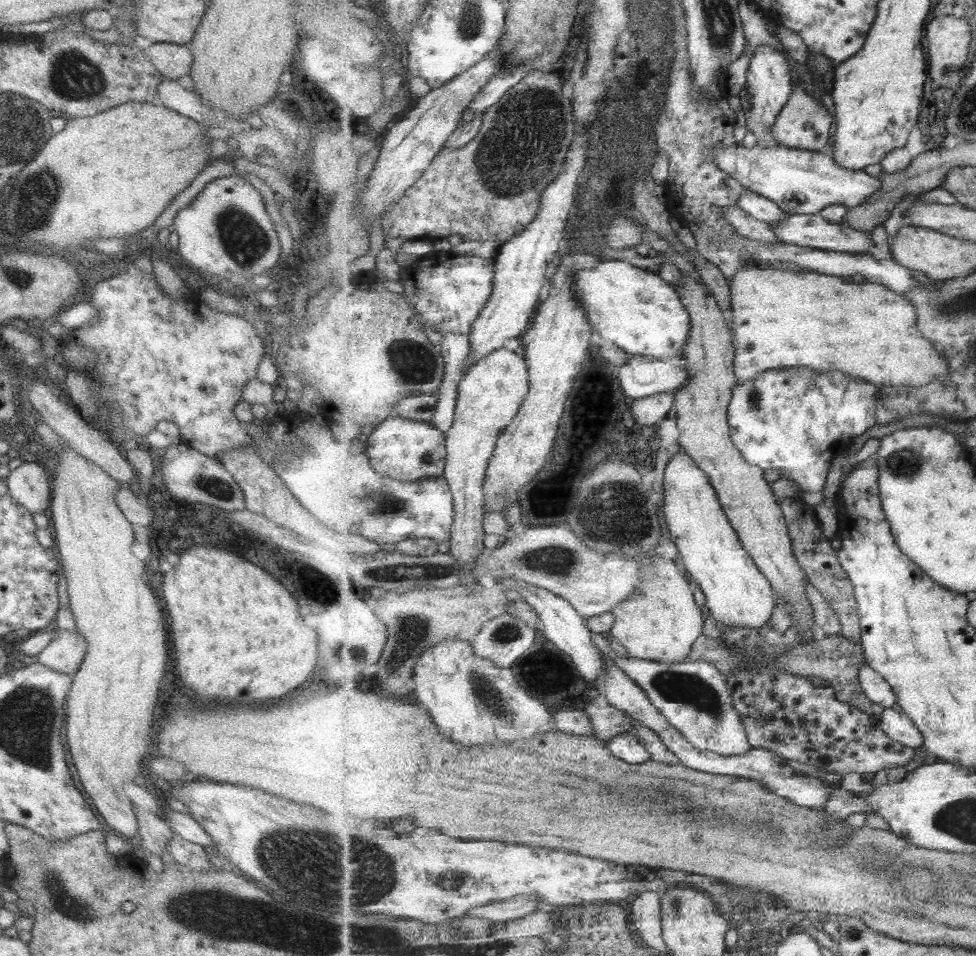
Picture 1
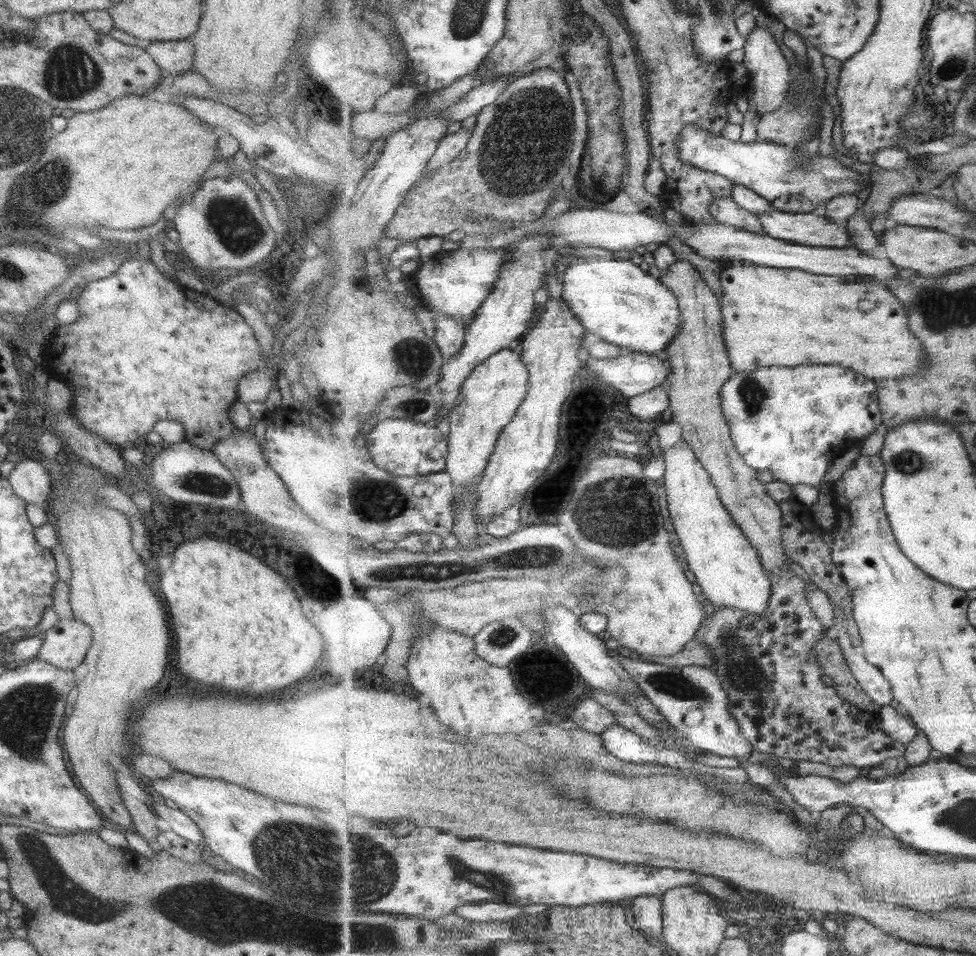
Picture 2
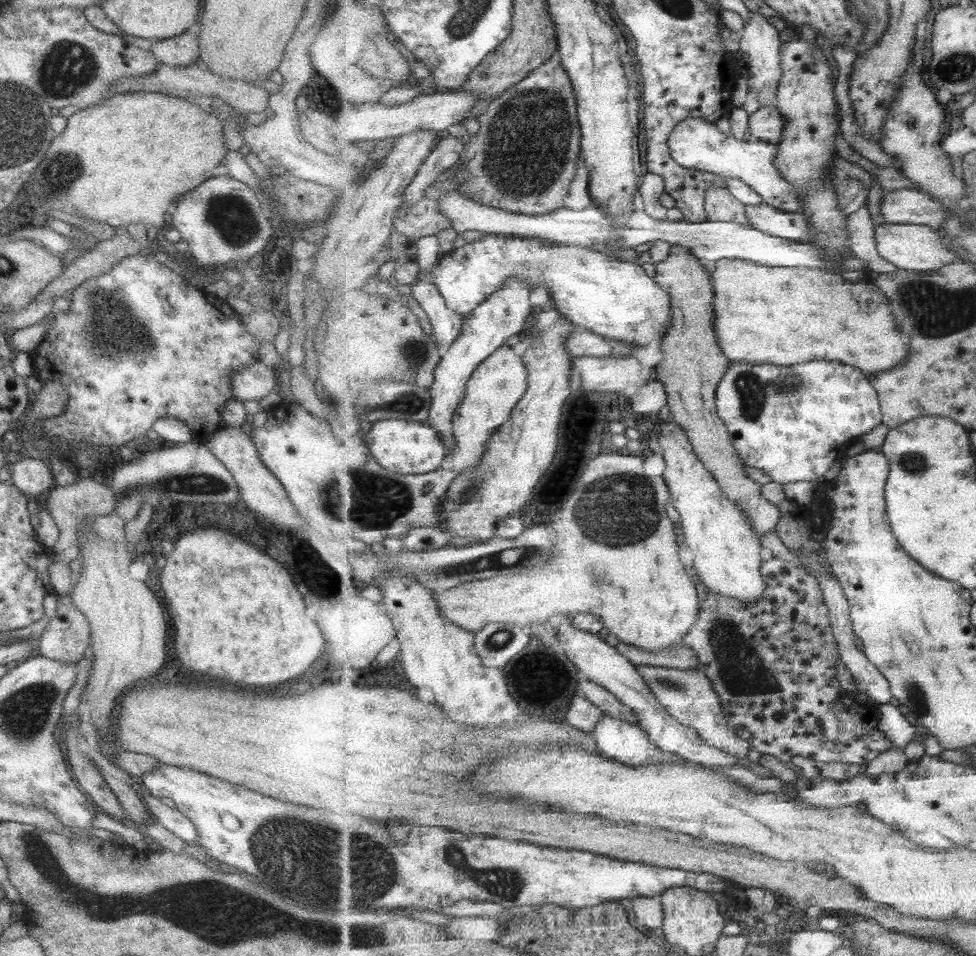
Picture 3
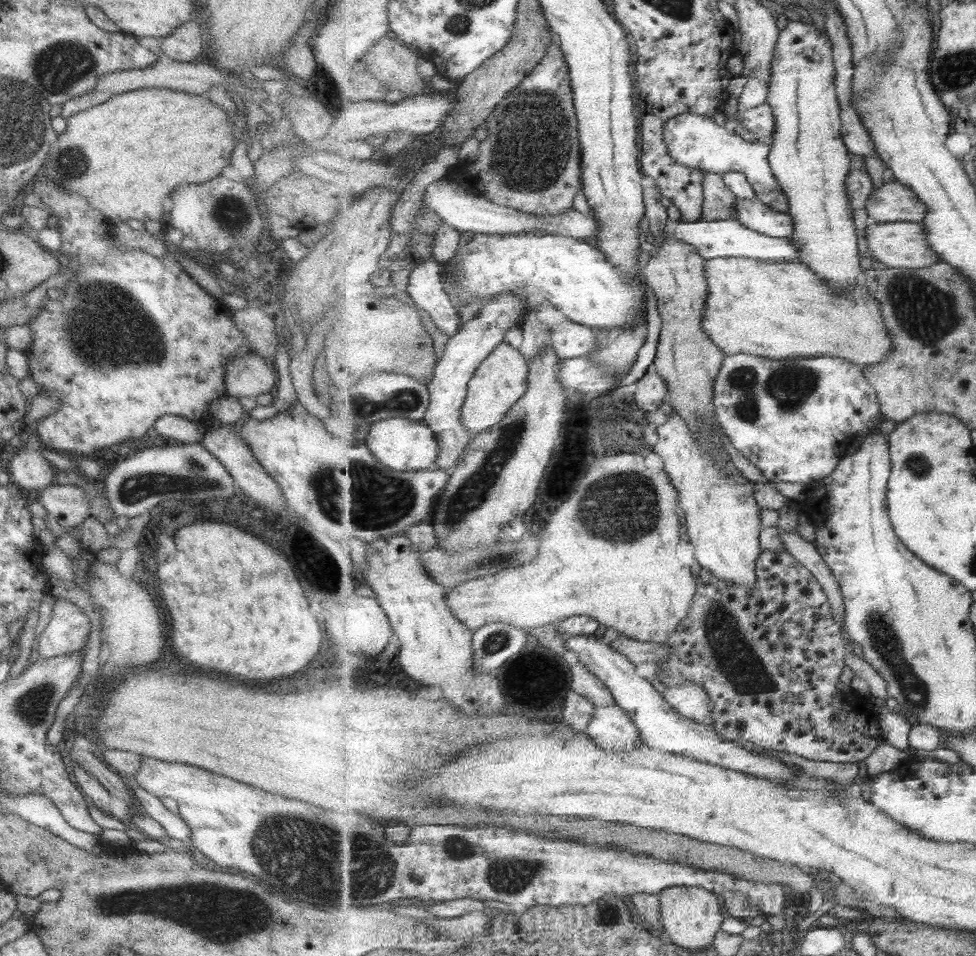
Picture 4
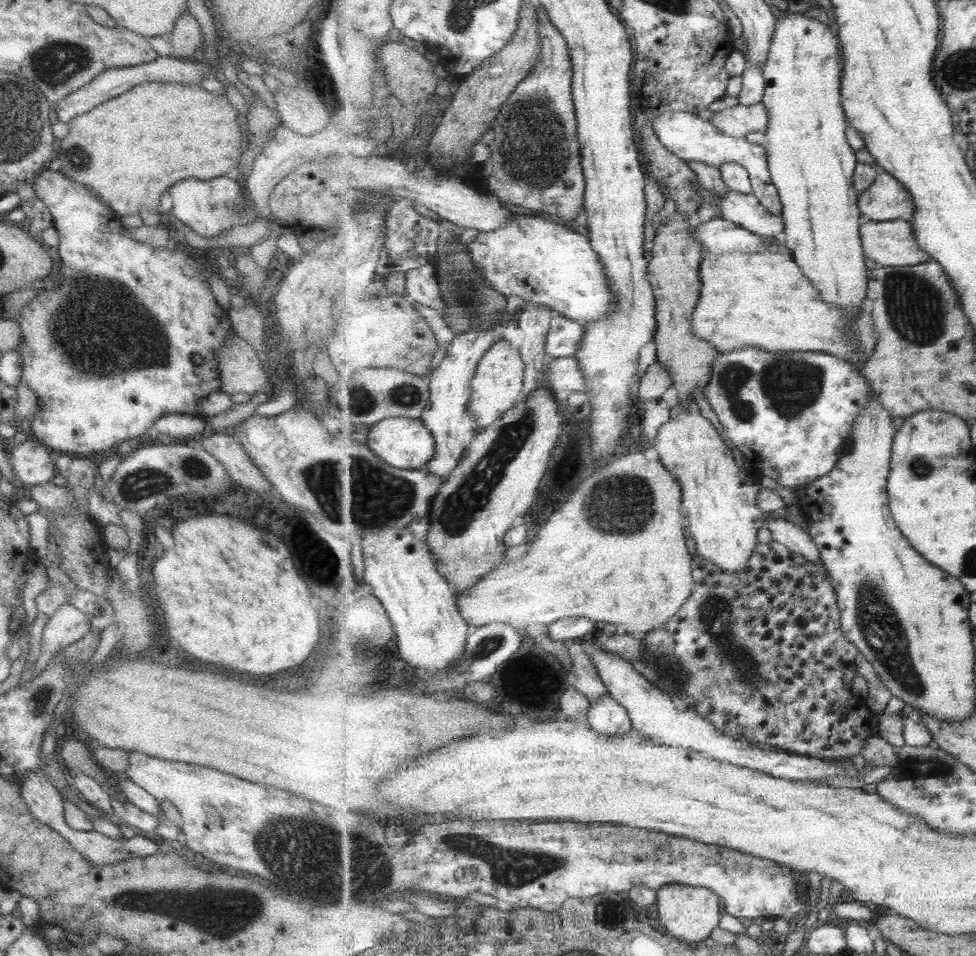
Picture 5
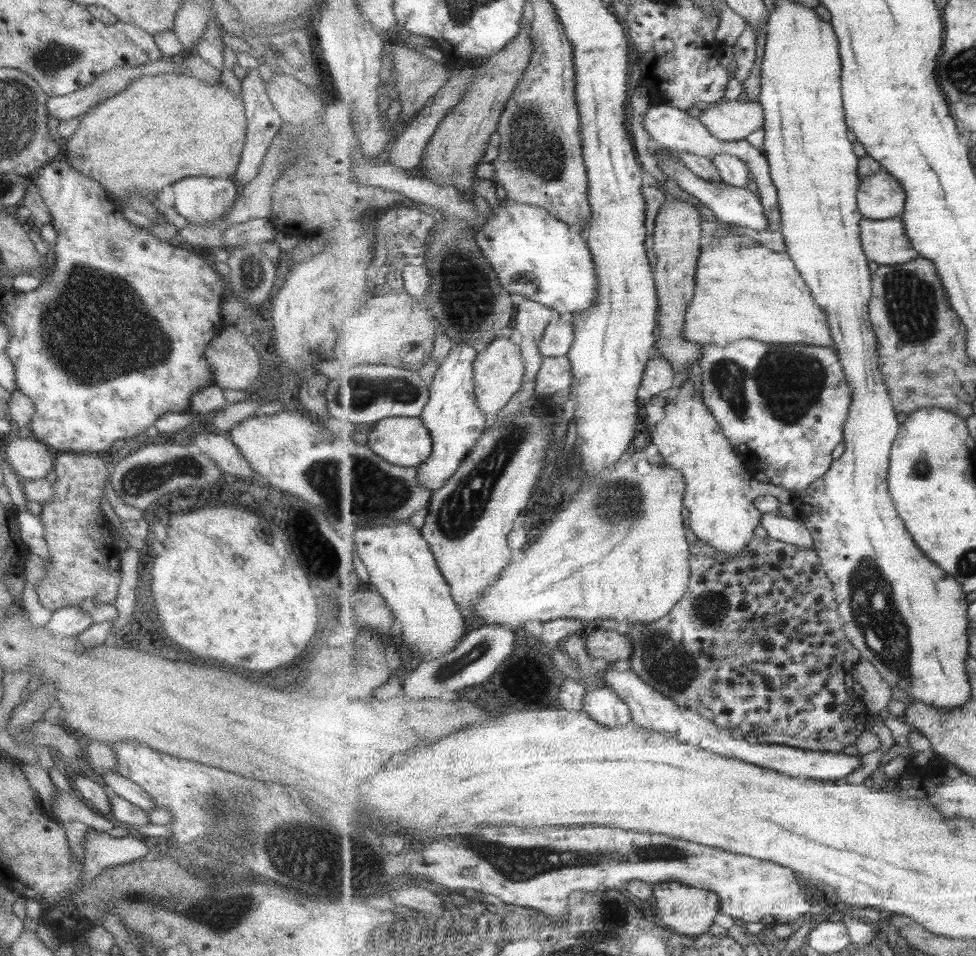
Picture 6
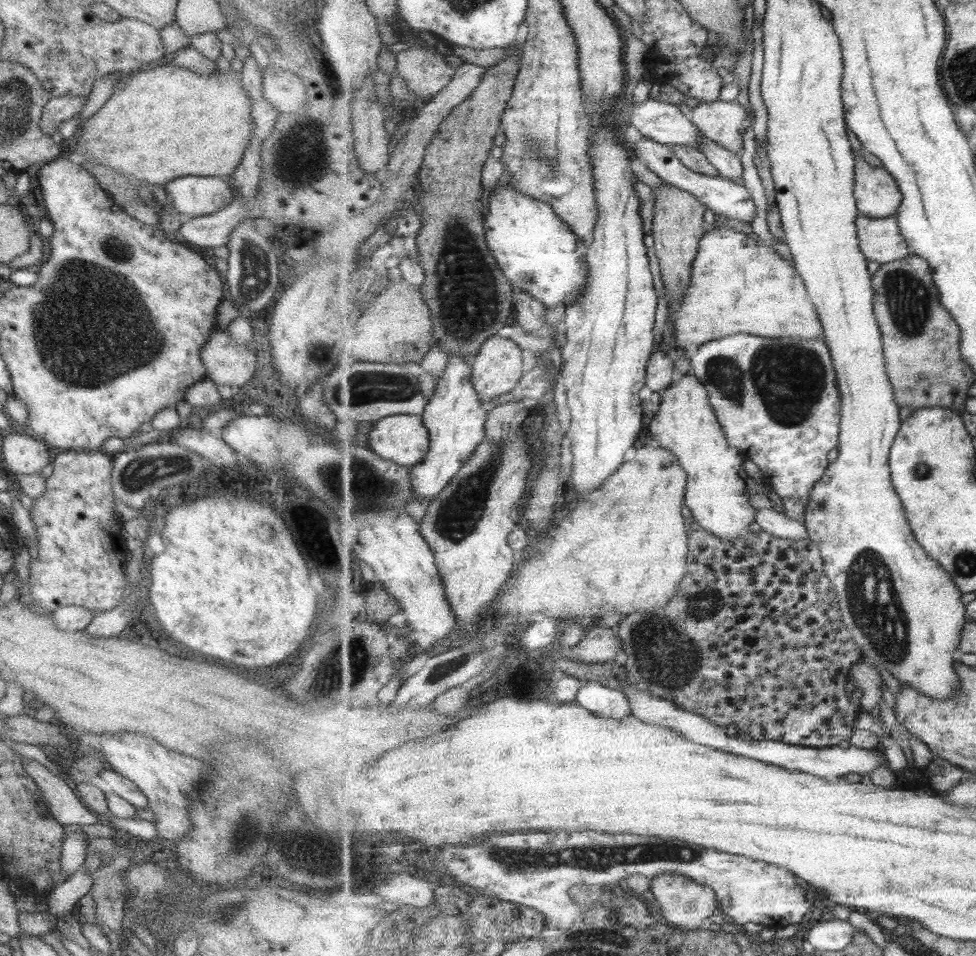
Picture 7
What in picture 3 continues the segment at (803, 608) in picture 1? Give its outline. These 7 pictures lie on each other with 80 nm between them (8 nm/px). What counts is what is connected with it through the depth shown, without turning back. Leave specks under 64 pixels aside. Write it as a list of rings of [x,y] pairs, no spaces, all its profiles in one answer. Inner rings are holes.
[[[671,246],[668,257],[654,266],[656,283],[670,294],[672,320],[662,338],[663,358],[655,374],[668,392],[669,420],[685,430],[701,462],[720,482],[725,496],[736,502],[747,514],[759,535],[775,530],[782,512],[780,507],[762,498],[763,485],[747,477],[743,460],[737,453],[729,430],[718,413],[716,392],[731,365],[721,350],[716,335],[716,291],[706,263],[687,247]]]

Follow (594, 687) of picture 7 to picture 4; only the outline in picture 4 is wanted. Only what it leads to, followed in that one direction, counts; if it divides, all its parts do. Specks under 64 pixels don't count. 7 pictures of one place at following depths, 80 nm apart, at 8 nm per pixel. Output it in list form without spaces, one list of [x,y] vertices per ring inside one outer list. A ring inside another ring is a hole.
[[[619,705],[596,707],[586,733],[605,750],[632,751],[642,741],[637,725]]]

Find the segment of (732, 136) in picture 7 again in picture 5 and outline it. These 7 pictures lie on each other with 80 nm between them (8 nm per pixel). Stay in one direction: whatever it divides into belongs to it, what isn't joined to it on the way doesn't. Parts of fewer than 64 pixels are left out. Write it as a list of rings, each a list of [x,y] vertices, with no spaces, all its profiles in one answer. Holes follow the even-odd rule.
[[[764,103],[753,104],[753,106],[738,104],[713,113],[710,121],[723,134],[743,138],[751,132],[766,132],[768,112]]]

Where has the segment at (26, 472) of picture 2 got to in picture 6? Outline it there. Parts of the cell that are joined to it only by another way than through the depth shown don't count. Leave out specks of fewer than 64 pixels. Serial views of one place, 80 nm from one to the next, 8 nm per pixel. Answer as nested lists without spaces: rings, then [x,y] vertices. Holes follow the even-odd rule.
[[[14,433],[5,446],[5,462],[19,479],[38,479],[53,469],[52,450],[33,437],[19,438]]]

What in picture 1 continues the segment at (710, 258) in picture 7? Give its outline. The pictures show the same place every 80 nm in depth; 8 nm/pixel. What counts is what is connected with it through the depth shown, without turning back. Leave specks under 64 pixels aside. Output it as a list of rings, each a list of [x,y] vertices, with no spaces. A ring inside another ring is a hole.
[[[759,266],[755,268],[741,269],[736,272],[736,276],[729,281],[731,287],[731,308],[733,320],[731,327],[733,331],[733,344],[736,346],[736,360],[734,362],[737,375],[737,384],[757,378],[766,370],[777,369],[782,367],[804,367],[815,371],[841,371],[845,374],[855,375],[865,379],[867,382],[873,383],[879,388],[885,385],[897,385],[899,388],[905,385],[909,386],[925,386],[930,382],[941,379],[943,382],[948,380],[949,365],[945,360],[944,354],[936,349],[936,346],[927,338],[923,338],[923,334],[917,330],[918,316],[916,307],[913,306],[909,299],[904,295],[900,295],[897,291],[891,290],[888,286],[881,283],[849,283],[845,279],[837,276],[827,276],[816,272],[794,272],[791,270],[773,269],[771,266]]]

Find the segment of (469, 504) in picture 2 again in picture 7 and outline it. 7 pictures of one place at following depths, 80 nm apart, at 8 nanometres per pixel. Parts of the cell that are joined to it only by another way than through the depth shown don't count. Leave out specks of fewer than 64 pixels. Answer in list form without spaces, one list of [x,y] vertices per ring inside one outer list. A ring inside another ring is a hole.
[[[499,335],[484,342],[472,366],[472,381],[481,400],[494,401],[511,393],[523,376],[523,349]]]

